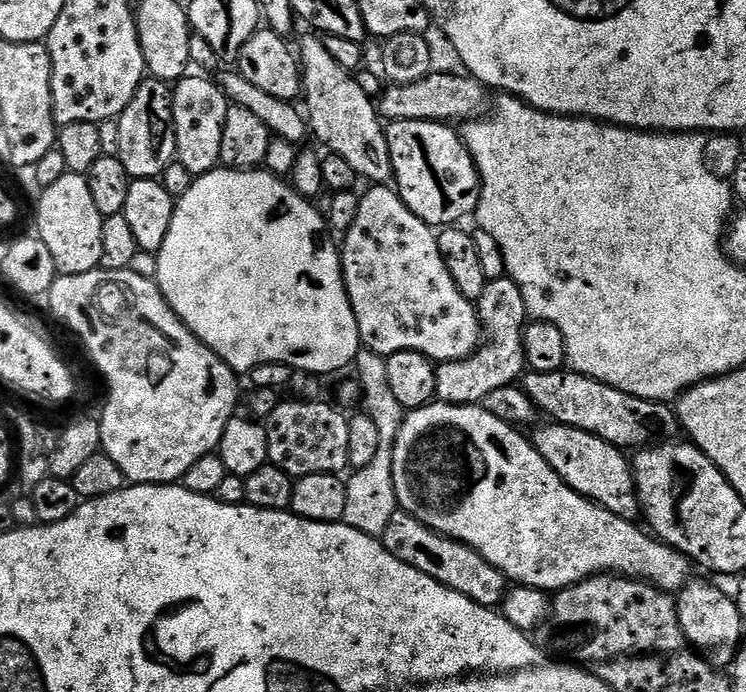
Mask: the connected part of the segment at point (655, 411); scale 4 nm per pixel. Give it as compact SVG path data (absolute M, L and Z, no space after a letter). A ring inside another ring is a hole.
M525 371L522 377L524 393L545 417L555 423L565 424L578 430L586 430L621 450L639 450L653 442L668 442L675 432L681 431L675 411L667 403L643 400L634 394L626 394L609 384L598 382L580 372Z

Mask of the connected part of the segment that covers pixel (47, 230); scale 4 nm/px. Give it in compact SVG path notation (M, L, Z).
M67 172L58 182L54 182L49 188L39 193L40 201L36 204L36 228L35 235L42 242L46 242L46 250L54 257L54 266L61 276L73 276L74 274L86 274L95 272L100 267L102 258L102 226L104 216L98 214L98 206L94 206L94 198L90 195L87 175L79 172Z

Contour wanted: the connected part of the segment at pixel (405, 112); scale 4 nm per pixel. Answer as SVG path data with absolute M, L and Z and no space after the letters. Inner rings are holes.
M433 70L420 81L406 85L389 83L378 97L378 111L385 121L439 120L441 122L467 122L481 111L486 89L473 76L449 70Z

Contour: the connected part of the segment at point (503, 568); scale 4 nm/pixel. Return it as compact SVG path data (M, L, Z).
M433 402L421 408L411 409L405 415L402 426L398 430L398 438L392 447L394 494L396 495L399 511L418 518L418 522L422 522L427 528L434 530L438 534L448 536L452 540L460 540L466 546L478 550L478 554L482 554L482 558L486 558L486 562L490 562L490 566L497 568L504 577L516 586L538 588L542 592L555 594L562 588L568 588L572 584L588 579L589 576L615 574L617 576L627 576L634 580L643 580L669 594L679 593L680 589L688 583L693 575L694 568L688 557L671 548L670 545L665 544L663 540L656 539L643 527L640 529L639 523L618 518L618 514L610 514L610 510L606 510L600 504L595 504L594 501L587 500L585 496L578 494L544 461L542 454L538 454L538 450L532 445L531 439L527 435L523 436L520 432L523 431L517 430L505 420L494 418L494 414L490 414L484 407L474 404Z

